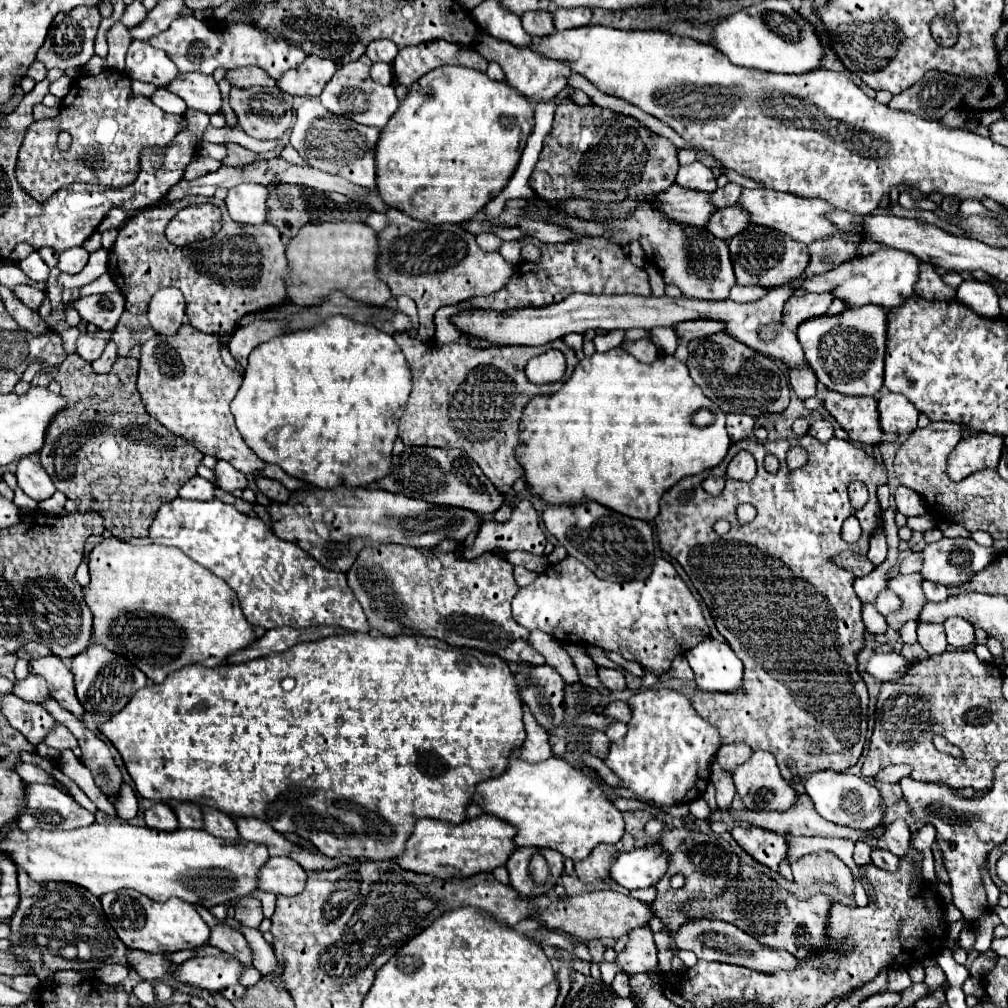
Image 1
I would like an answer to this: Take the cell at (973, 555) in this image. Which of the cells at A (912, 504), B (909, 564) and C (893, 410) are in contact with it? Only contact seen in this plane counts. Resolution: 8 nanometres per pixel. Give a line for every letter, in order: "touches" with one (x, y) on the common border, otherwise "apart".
A: apart
B: touches (923, 561)
C: apart

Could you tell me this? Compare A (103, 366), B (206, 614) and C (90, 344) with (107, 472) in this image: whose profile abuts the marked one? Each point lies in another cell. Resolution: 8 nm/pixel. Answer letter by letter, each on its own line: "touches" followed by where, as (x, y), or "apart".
A: touches (106, 372)
B: touches (120, 539)
C: touches (83, 358)

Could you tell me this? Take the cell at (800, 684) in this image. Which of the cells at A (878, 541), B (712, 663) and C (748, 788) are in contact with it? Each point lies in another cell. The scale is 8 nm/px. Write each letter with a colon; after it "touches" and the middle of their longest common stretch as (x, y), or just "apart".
A: touches (870, 538)
B: touches (742, 676)
C: touches (775, 762)

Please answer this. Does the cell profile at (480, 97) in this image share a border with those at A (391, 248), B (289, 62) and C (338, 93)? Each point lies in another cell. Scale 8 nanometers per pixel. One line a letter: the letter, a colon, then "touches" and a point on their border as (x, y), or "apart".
A: touches (422, 220)
B: apart
C: touches (391, 115)

